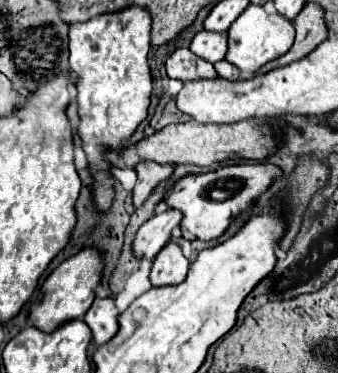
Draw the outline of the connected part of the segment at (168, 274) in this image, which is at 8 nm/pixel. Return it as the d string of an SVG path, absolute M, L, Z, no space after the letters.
M167 242L165 248L155 256L151 266L151 284L153 286L173 286L187 278L189 260L181 254L181 248L175 242Z

